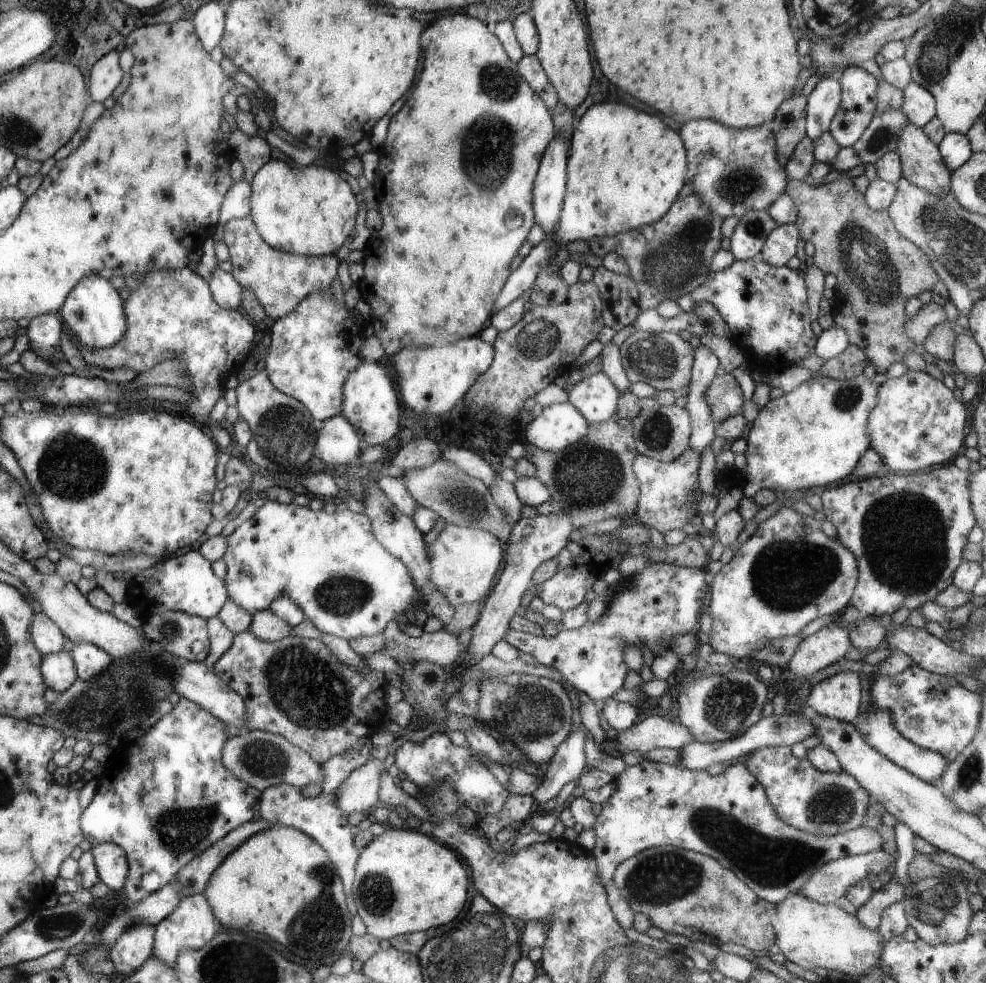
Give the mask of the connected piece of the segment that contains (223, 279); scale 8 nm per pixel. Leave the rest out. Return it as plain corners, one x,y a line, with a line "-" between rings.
216,267
210,282
211,293
218,306
224,307
224,310
238,310
242,306
243,288
234,280
232,273
224,272

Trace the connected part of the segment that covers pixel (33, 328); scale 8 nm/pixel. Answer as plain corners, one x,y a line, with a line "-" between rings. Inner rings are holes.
58,313
33,318
28,324
26,332
29,349
38,358
56,366
62,374
94,378
88,372
74,369
64,358
60,345
61,334
64,330
64,324

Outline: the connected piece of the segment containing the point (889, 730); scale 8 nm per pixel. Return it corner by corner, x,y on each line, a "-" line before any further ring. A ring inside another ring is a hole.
870,700
868,707
868,712
860,716
860,718
857,717
853,723
853,725
859,729
860,734
863,734
863,737
867,739
876,750
879,750
884,756
892,759
892,762
895,762
896,766
911,771
913,775
923,779
924,782
938,785
942,773
948,766
948,760
946,760
944,756
936,754
936,752
924,750
924,748
914,746
912,742
906,740
906,738
894,728
890,714
886,712
886,710
874,708
874,706
872,706
872,700

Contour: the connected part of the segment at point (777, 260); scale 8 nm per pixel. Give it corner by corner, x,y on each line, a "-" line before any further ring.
795,224
778,225
772,230
763,246
763,261
770,266
784,266
794,254
796,254
796,244
801,236
798,236
798,229

